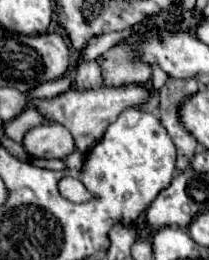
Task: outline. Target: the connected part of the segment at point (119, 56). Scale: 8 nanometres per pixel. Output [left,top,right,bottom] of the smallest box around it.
[98,45,152,87]

